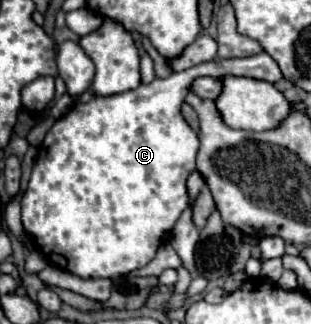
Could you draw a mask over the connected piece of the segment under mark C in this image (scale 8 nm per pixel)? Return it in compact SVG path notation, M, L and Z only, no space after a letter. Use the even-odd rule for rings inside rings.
M267 52L249 58L215 58L183 72L173 72L169 78L155 78L123 94L95 96L87 104L75 104L65 118L53 124L39 146L29 188L21 198L25 232L33 238L47 262L79 278L115 278L135 272L153 260L159 246L169 240L181 212L189 206L185 182L189 174L195 172L199 138L185 122L179 108L185 100L185 90L201 76L245 76L265 82L283 78L277 62Z

